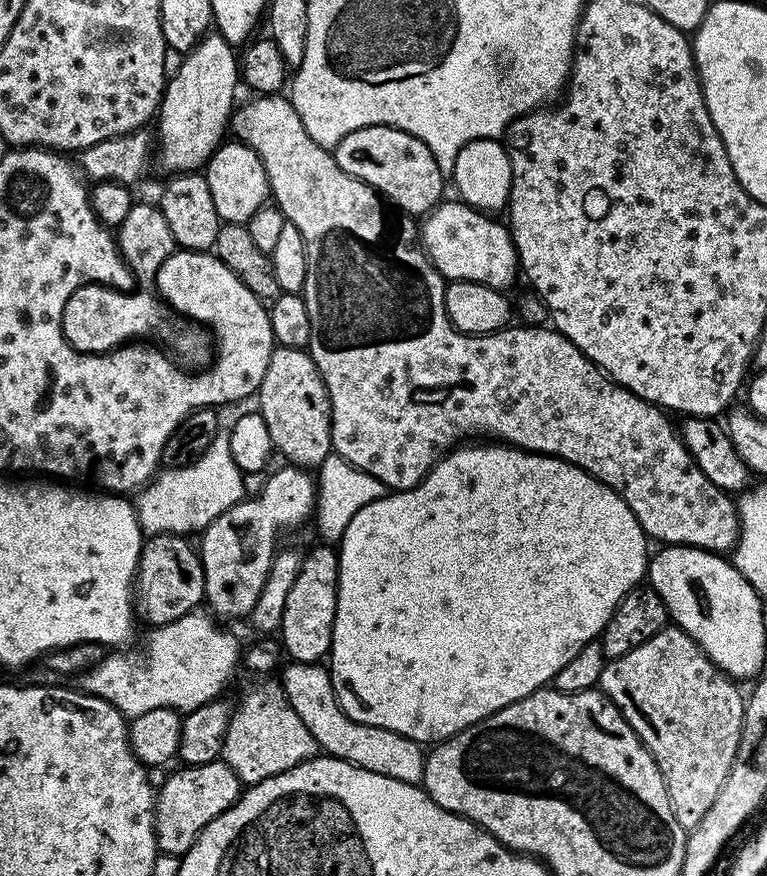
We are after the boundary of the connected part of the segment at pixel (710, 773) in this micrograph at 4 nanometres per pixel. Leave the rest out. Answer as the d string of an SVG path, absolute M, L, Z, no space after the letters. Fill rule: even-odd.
M669 626L630 650L630 654L607 661L598 688L620 708L625 722L654 758L666 782L666 794L678 826L685 830L698 826L714 798L718 798L718 790L722 790L722 782L726 782L726 774L734 766L734 754L738 754L745 697L736 689L737 681L728 677L682 629Z

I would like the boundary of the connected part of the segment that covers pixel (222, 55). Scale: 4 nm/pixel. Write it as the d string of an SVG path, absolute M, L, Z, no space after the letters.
M209 34L200 40L192 47L191 52L187 53L182 62L182 66L179 67L179 73L173 78L169 79L164 85L164 98L160 102L158 109L158 121L160 120L160 136L158 132L158 164L168 171L168 174L179 174L181 172L194 172L203 169L207 165L208 159L212 157L213 152L220 147L222 141L225 139L224 127L229 127L230 121L234 116L234 105L237 103L236 100L236 84L238 88L238 81L241 79L242 73L238 67L238 52L233 45L226 42L226 38L222 38L219 34Z

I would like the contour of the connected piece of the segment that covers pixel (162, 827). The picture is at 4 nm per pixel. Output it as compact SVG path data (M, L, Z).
M223 759L205 764L180 766L177 772L172 772L165 778L164 785L159 785L156 794L154 826L156 827L157 849L163 855L165 852L166 855L173 856L173 858L185 856L190 850L190 846L194 846L198 834L202 834L202 830L206 830L206 826L210 826L210 822L214 822L214 818L218 818L218 814L230 810L230 806L236 804L236 799L240 797L241 791L242 785L238 774L234 774L234 770L230 770L230 766L224 763Z

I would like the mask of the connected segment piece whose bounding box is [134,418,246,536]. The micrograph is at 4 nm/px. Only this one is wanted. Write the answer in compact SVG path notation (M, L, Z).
M221 418L218 430L214 434L214 442L206 446L206 450L194 462L181 468L164 468L140 489L134 500L136 517L145 533L157 536L163 532L177 534L203 533L205 528L214 522L230 506L245 499L243 476L240 467L234 462L234 454L230 454L230 434L236 425L235 419Z

